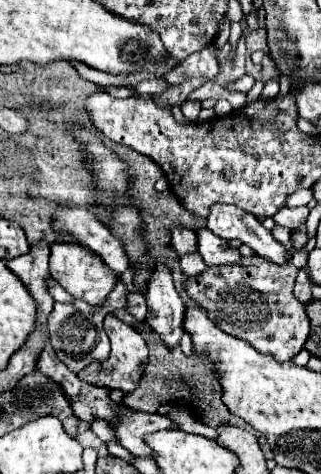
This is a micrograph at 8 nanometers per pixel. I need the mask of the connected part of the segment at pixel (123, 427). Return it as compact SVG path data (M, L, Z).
M116 405L118 409L118 425L110 425L118 443L126 447L132 455L152 457L150 447L144 443L144 435L156 433L162 429L176 429L172 421L158 413L142 413L130 409L126 405Z

